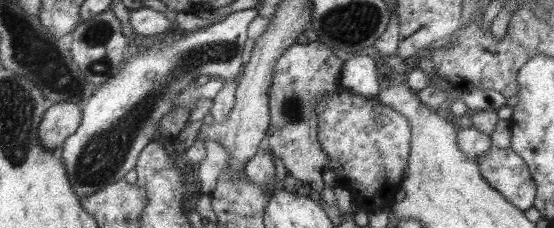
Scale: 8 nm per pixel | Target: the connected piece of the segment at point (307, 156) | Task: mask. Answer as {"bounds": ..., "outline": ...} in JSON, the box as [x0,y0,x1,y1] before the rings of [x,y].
{"bounds":[264,41,344,194],"outline":[[[316,41],[292,44],[280,56],[267,91],[271,122],[268,122],[264,143],[268,145],[270,153],[280,158],[286,174],[292,176],[296,183],[307,183],[312,192],[321,194],[325,184],[320,171],[328,164],[328,159],[317,140],[318,123],[314,106],[322,96],[336,90],[344,63],[326,46]]]}

